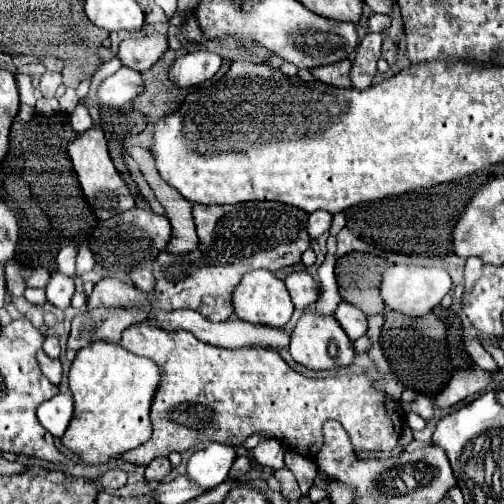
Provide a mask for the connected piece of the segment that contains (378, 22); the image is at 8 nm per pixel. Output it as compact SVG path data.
M373 15L369 19L369 31L387 31L391 25L391 17L389 15Z

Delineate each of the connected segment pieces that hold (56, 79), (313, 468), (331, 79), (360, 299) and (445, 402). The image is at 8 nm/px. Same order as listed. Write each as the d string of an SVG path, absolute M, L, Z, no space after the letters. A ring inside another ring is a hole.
M51 71L43 73L43 77L41 77L41 93L43 93L43 97L53 97L59 85L61 85L61 75L59 73L51 73Z
M287 451L285 467L295 475L295 479L301 487L301 493L307 495L313 485L313 479L317 477L317 463L311 457L303 457L303 455L297 455L295 451Z
M341 61L335 65L325 65L325 67L313 67L311 73L315 79L333 85L333 87L351 87L351 79L349 79L349 71L351 71L351 61Z
M347 253L337 259L335 277L343 301L359 307L365 315L383 313L385 303L379 295L381 271L389 263L371 253Z
M473 367L465 371L455 371L449 383L443 387L443 391L433 401L437 407L453 407L465 397L485 391L489 383L491 383L491 373L485 369Z

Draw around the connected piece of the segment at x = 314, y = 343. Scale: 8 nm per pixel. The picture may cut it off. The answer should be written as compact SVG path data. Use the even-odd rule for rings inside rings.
M315 311L303 315L303 319L297 323L293 335L291 335L291 345L289 345L291 357L295 363L313 369L313 371L325 371L325 369L339 369L339 367L347 367L353 363L355 351L353 351L353 343L347 337L347 333L343 331L343 327L337 323L337 319L333 315L329 317L321 317Z

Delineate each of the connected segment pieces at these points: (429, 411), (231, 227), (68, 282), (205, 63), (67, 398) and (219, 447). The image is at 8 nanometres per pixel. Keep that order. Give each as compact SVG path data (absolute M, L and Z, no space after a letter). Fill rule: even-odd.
M418 394L413 403L403 403L403 407L405 407L405 411L415 411L417 415L426 421L433 417L433 403L427 395Z
M249 201L237 205L193 205L193 219L199 237L199 251L201 253L169 253L161 251L153 261L153 275L155 275L155 289L147 293L147 299L153 309L161 311L177 311L177 309L193 309L209 321L225 321L233 315L231 293L241 281L241 277L253 269L267 269L279 271L289 265L297 265L301 255L309 249L311 237L307 233L307 219L309 213L285 205L279 201Z
M53 273L45 287L45 293L47 293L47 301L51 305L55 305L57 309L67 309L71 303L71 297L75 293L73 279L63 273Z
M211 51L187 53L173 61L169 69L169 81L175 83L177 87L193 87L205 83L219 71L221 63L223 59Z
M68 384L62 385L59 390L55 397L41 403L37 409L37 419L53 437L61 437L65 433L73 415L73 399Z
M209 443L209 447L193 453L187 463L187 475L203 489L215 489L227 479L235 461L235 447L227 443Z

